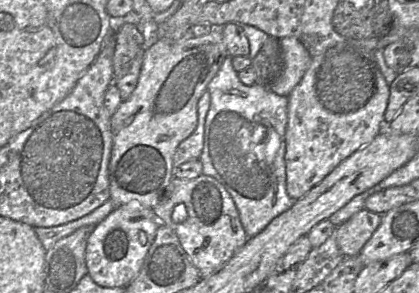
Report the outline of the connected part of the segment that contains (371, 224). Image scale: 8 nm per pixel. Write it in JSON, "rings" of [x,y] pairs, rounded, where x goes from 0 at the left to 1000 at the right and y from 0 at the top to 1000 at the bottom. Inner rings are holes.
{"rings":[[[866,713],[802,775],[802,823],[819,870],[854,870],[907,768],[909,744],[909,730]]]}

